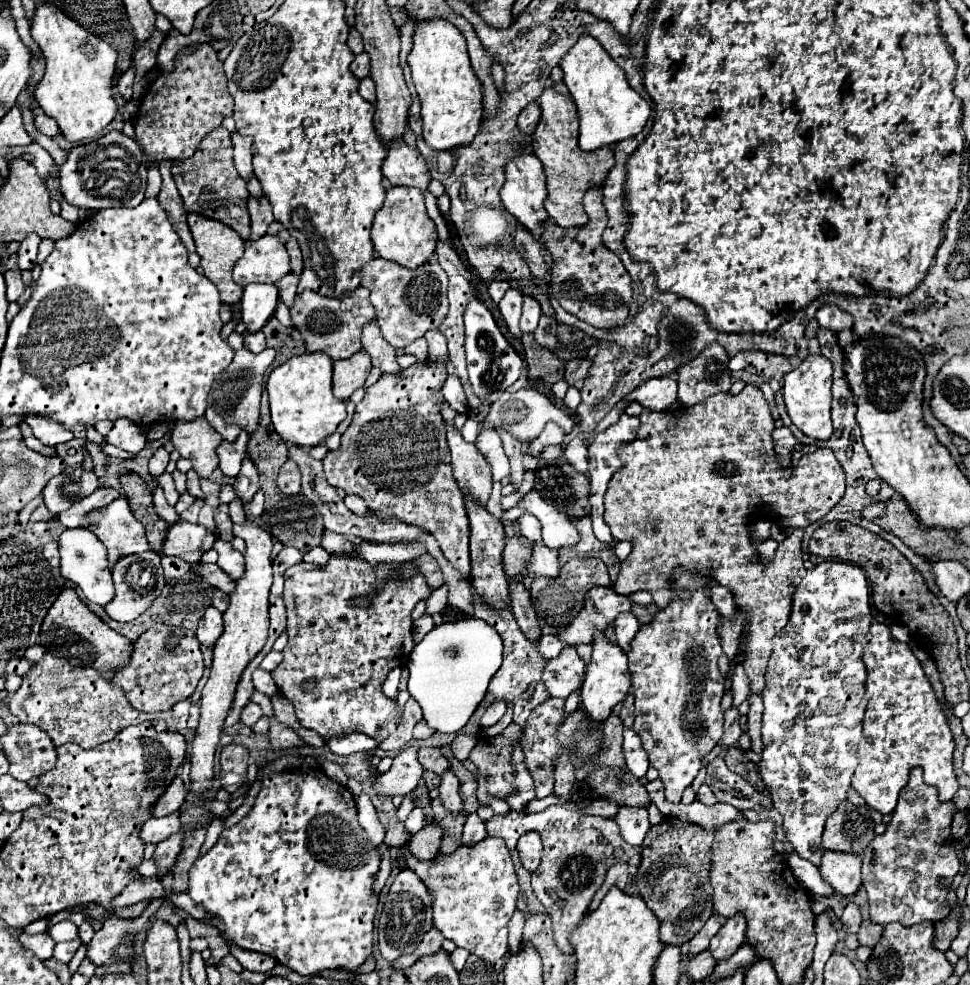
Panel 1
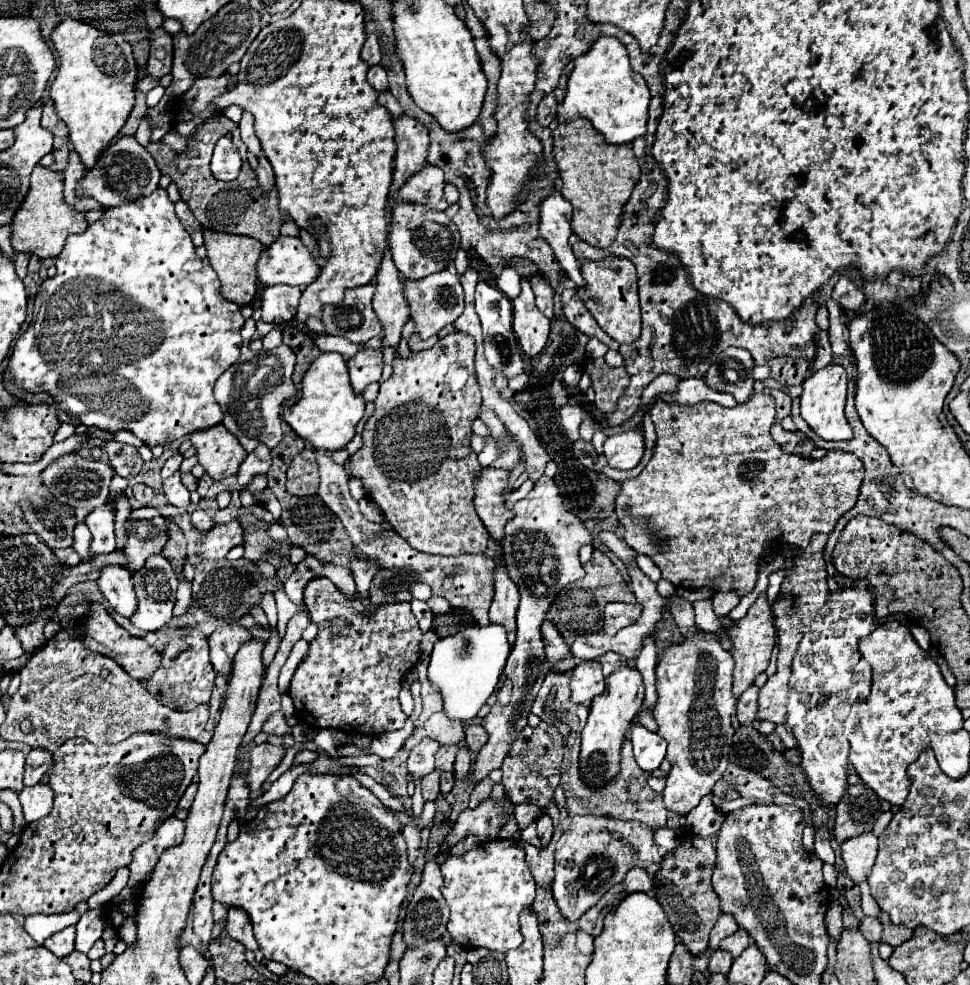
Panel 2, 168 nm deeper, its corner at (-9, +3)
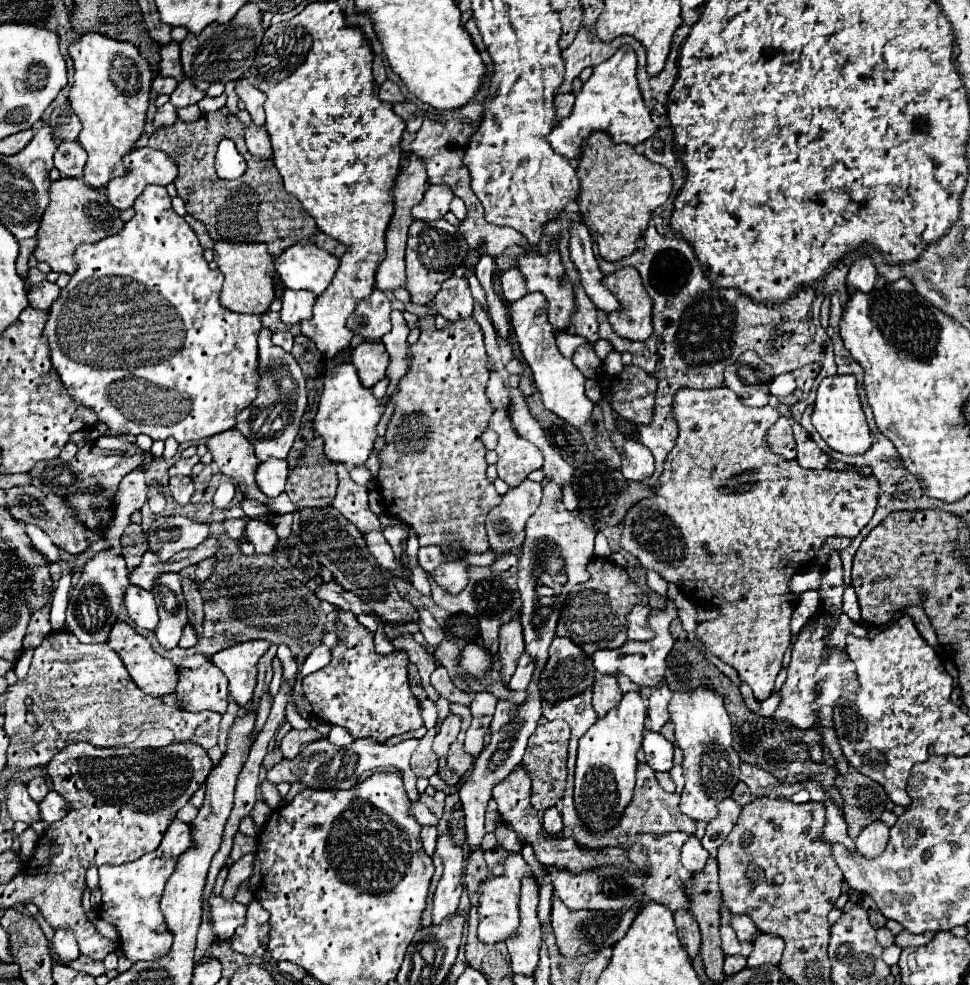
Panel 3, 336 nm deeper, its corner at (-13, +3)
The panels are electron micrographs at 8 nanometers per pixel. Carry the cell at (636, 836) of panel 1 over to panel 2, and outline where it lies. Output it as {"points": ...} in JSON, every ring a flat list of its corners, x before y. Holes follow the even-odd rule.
{"points":[[658,828,658,830,654,830,654,842,660,846,660,848,664,848,664,850,670,850,678,840,676,840,676,832,674,830,670,830,670,828]]}

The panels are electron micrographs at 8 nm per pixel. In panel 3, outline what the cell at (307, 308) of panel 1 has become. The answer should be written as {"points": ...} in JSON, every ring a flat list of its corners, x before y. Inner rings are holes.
{"points":[[374,290,358,304,356,312,348,320,348,326,354,334,364,336,366,340,380,340,392,330,390,312,392,306,386,294,382,290]]}

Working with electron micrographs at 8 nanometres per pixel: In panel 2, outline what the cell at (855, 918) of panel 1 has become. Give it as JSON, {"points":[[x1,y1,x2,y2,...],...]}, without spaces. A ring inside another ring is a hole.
{"points":[[864,916,864,918,860,920,858,930,862,932,862,936,864,936,868,942,878,942,880,936,882,936,882,924,880,924,876,918,872,918,872,916]]}

